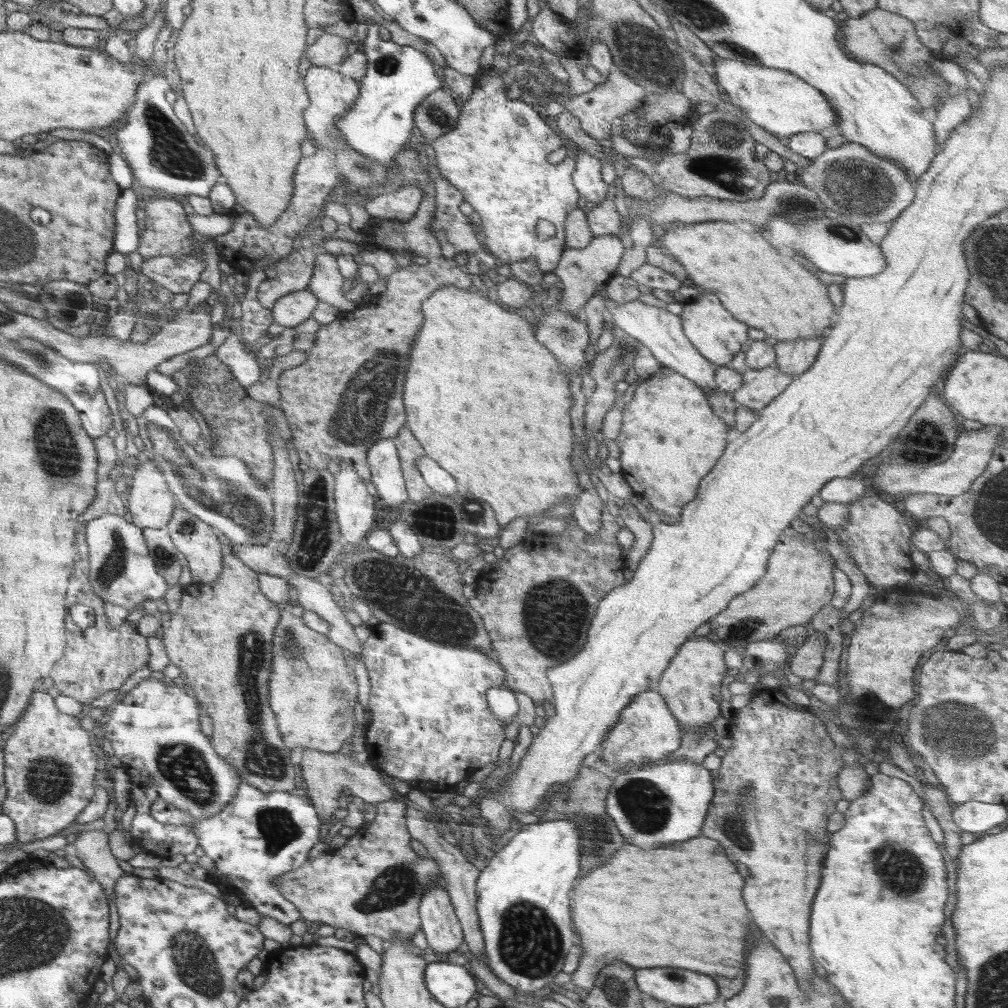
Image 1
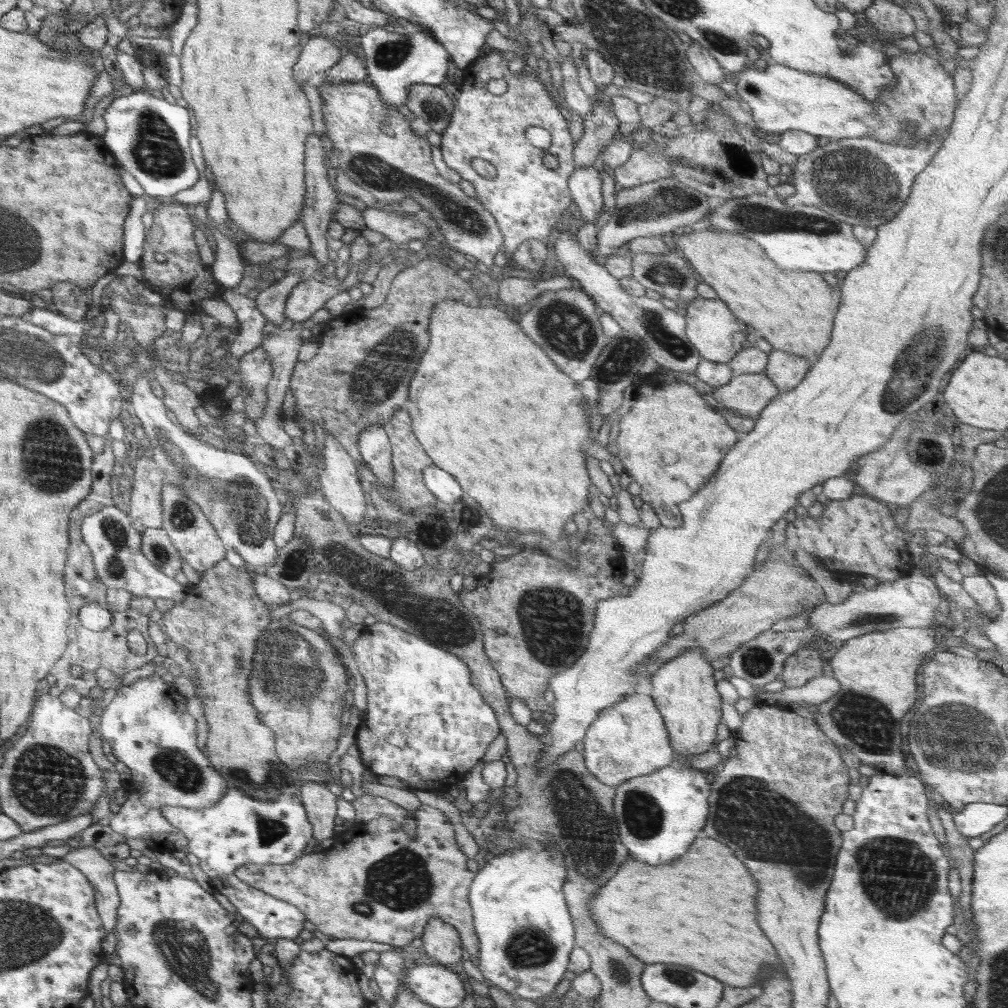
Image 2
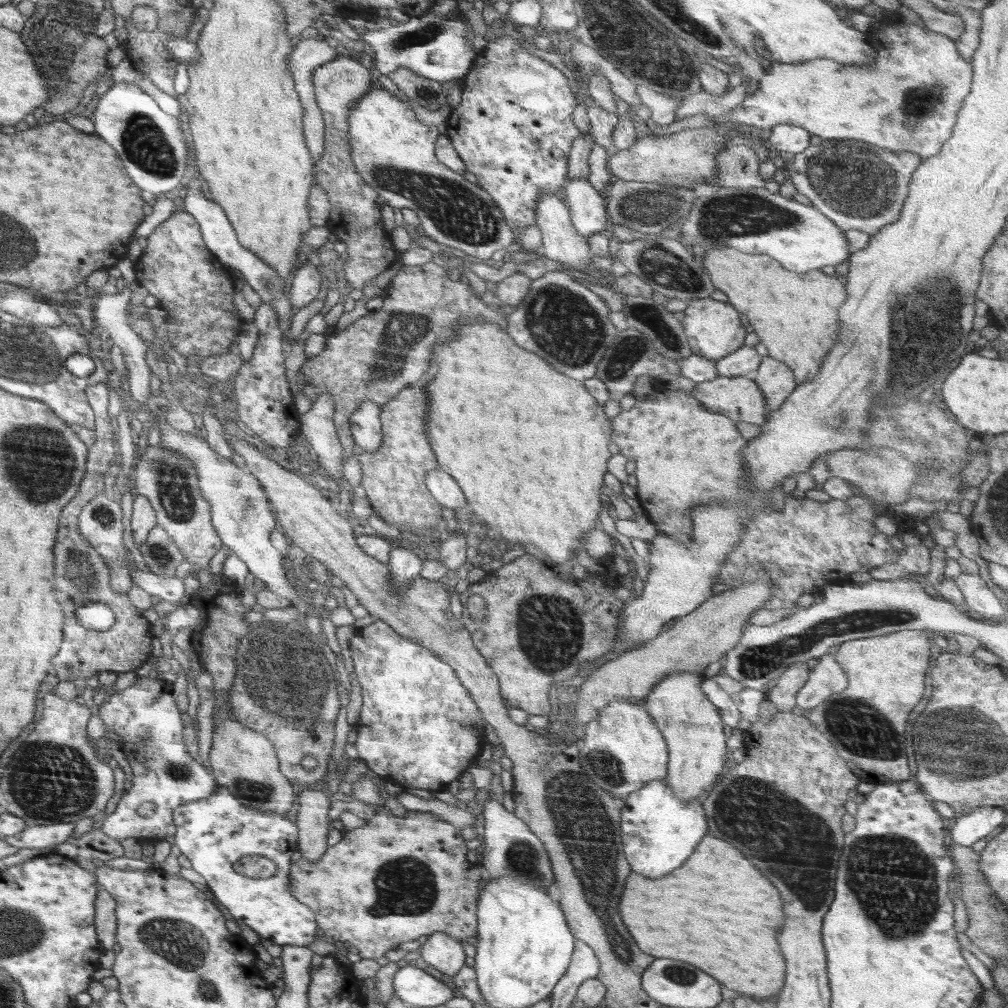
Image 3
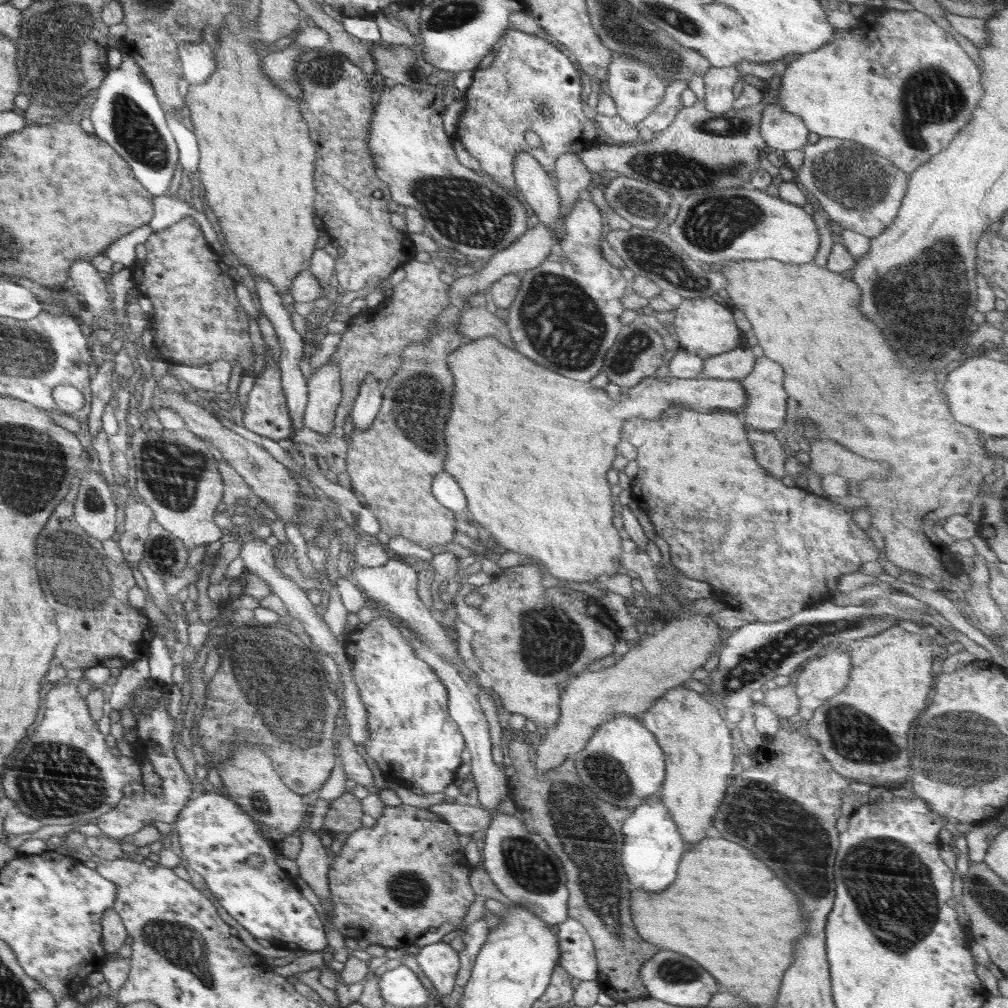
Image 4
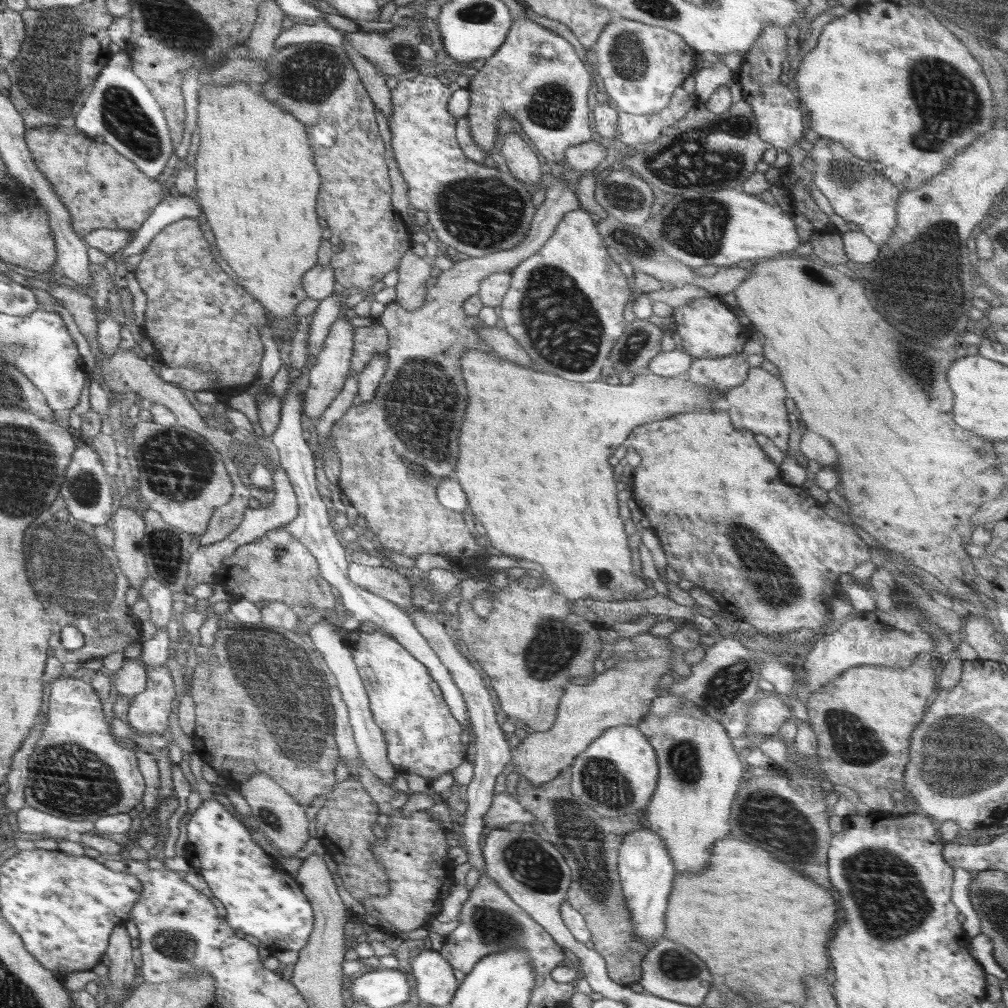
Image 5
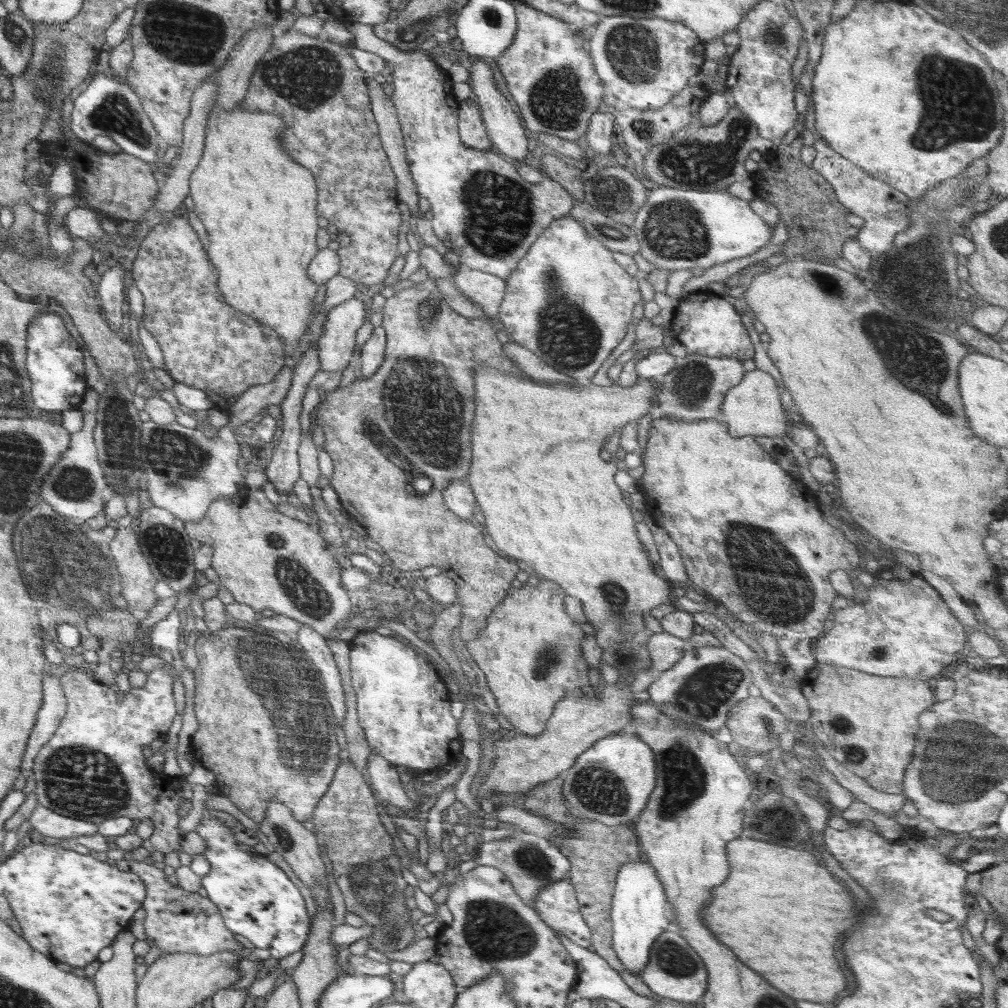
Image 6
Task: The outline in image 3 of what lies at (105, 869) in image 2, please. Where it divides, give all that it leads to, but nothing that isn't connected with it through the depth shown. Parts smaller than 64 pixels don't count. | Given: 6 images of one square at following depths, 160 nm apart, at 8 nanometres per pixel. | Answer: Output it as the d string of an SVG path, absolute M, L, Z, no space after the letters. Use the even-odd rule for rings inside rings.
M101 886L95 900L95 929L98 941L107 950L112 950L117 943L117 901Z

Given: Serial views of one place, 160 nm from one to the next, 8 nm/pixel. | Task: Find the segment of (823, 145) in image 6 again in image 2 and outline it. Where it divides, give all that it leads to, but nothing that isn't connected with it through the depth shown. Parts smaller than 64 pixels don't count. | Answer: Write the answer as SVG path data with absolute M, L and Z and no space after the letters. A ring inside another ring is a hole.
M854 137L834 139L825 146L816 147L808 154L798 156L798 161L792 166L792 184L795 193L789 196L785 203L788 206L812 205L836 221L851 225L864 225L876 228L890 222L904 206L910 196L915 178L928 166L931 158L940 150L942 138L926 138L922 146L905 147L886 144L874 137Z

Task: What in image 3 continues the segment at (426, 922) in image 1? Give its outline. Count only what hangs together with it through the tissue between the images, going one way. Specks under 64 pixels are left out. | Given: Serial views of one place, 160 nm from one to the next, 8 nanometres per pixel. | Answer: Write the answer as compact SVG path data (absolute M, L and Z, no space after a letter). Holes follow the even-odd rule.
M430 934L420 949L420 958L438 973L454 977L465 966L467 956L460 940L451 938L448 934Z

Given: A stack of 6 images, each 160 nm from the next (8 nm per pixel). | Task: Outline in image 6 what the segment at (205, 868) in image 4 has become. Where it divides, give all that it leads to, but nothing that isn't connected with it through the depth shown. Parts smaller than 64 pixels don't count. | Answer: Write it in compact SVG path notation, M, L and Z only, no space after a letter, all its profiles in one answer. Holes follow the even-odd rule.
M205 815L196 826L197 832L207 844L203 855L210 863L210 871L201 876L201 884L208 893L208 898L221 910L225 925L243 940L249 941L255 948L266 950L273 958L281 959L300 951L306 944L311 920L302 895L288 876L266 856L266 852L245 852L238 849L238 840L231 833L231 828L210 815Z

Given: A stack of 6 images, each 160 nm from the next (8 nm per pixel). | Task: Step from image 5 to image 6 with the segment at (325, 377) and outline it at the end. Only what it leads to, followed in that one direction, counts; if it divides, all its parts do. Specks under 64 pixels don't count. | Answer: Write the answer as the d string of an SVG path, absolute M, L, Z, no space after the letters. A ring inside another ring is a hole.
M355 297L329 310L326 314L327 319L323 325L322 336L317 342L319 346L319 365L322 370L326 372L345 370L350 362L350 358L352 358L357 330L363 328L364 318L366 318L367 312L364 309L364 303Z

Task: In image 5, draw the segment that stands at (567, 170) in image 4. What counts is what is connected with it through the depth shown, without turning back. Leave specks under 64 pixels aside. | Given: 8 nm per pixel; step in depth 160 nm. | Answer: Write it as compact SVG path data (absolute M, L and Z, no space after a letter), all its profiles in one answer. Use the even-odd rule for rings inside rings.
M563 175L558 177L551 177L549 182L545 187L545 200L542 202L542 205L538 207L536 214L531 220L531 225L526 237L522 239L520 244L517 244L514 248L510 250L498 251L493 254L482 256L481 258L466 258L460 257L455 259L454 266L448 270L442 270L442 273L438 276L438 281L434 287L427 289L425 296L425 303L422 306L419 306L416 310L406 310L404 306L400 306L397 302L388 303L385 307L385 310L379 316L380 324L387 330L387 339L389 347L387 350L387 357L389 358L386 372L383 374L382 380L376 389L374 398L368 401L364 401L362 404L354 407L350 407L346 414L338 419L336 423L332 426L330 432L330 438L335 444L335 451L338 454L339 466L340 466L340 475L339 475L339 488L341 494L344 496L344 500L347 502L347 505L351 509L352 513L363 514L366 524L369 527L369 530L374 532L378 537L380 543L383 547L397 552L397 554L403 554L404 556L409 556L416 560L416 557L419 554L440 554L442 556L448 556L454 562L464 568L466 571L469 571L469 578L475 578L474 573L477 572L488 572L488 570L495 570L494 568L486 568L480 563L472 563L471 560L481 561L488 556L490 556L489 551L478 544L470 524L470 512L468 516L460 513L453 512L448 508L442 508L442 504L437 500L436 496L436 486L448 478L448 474L454 473L454 466L456 466L456 460L458 460L458 432L462 428L462 418L464 418L464 410L466 410L466 398L468 398L468 392L464 388L464 379L462 376L462 367L460 366L460 361L462 358L462 353L465 353L469 350L475 351L489 351L489 344L486 344L478 335L477 328L483 327L484 322L478 318L478 316L469 316L464 312L463 304L471 297L477 294L479 291L479 286L481 282L488 278L491 274L496 272L506 272L512 273L513 270L522 263L525 259L528 259L531 255L534 255L535 252L538 252L543 244L554 234L555 228L559 225L561 218L564 218L564 215L568 212L572 212L578 208L581 208L578 197L573 189L574 186L568 182L568 180L563 178Z

